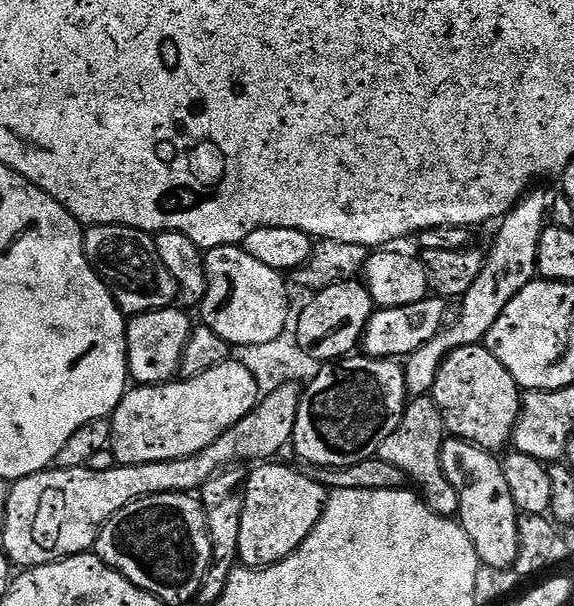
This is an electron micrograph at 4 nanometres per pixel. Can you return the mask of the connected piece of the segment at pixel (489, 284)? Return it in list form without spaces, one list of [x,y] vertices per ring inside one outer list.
[[[532,190],[521,199],[520,203],[499,221],[500,229],[496,232],[496,241],[484,257],[482,274],[474,281],[474,286],[462,298],[464,309],[460,312],[460,321],[451,328],[445,327],[426,346],[407,357],[403,365],[406,386],[409,397],[429,395],[436,381],[438,370],[446,357],[462,346],[479,344],[485,334],[498,322],[500,315],[510,306],[510,302],[524,287],[538,276],[538,261],[540,258],[540,239],[546,227],[546,217],[552,206],[553,193],[536,192]]]

